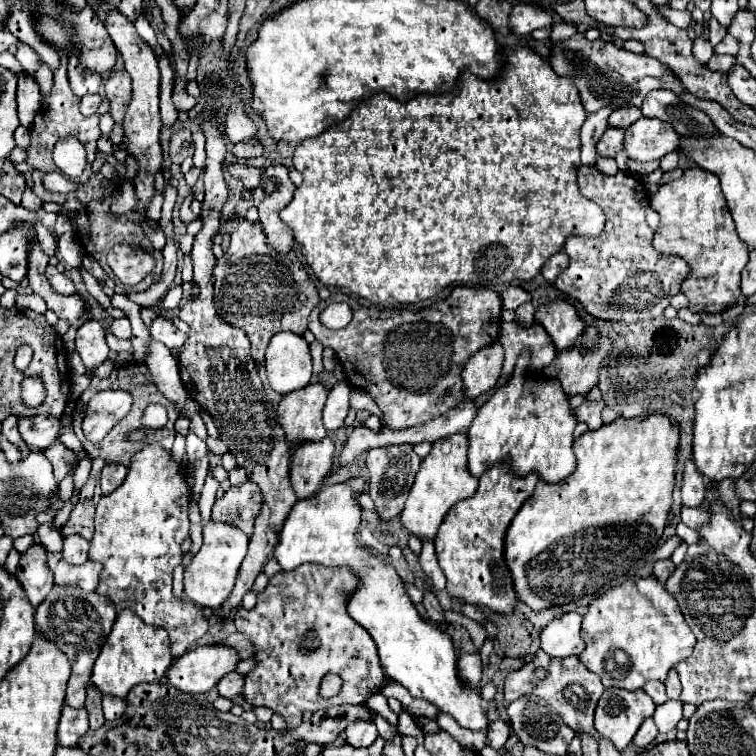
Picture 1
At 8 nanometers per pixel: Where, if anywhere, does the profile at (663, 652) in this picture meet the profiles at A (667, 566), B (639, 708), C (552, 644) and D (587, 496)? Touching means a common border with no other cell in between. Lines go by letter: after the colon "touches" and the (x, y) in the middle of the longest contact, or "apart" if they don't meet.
A: touches (657, 578)
B: touches (624, 688)
C: touches (580, 634)
D: touches (617, 584)

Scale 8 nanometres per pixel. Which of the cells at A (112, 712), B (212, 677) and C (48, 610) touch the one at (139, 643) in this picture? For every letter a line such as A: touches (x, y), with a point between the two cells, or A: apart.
A: touches (114, 696)
B: touches (166, 669)
C: touches (102, 646)

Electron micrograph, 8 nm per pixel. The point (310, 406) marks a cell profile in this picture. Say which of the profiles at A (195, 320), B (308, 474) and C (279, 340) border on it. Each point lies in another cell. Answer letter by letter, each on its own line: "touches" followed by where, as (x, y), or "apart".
A: touches (282, 428)
B: touches (310, 440)
C: touches (296, 389)

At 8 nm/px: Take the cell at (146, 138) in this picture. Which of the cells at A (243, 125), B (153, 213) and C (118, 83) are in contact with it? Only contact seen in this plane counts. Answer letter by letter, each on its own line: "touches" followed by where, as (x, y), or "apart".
A: apart
B: touches (150, 203)
C: touches (131, 93)

